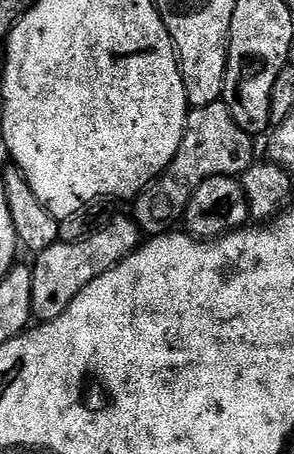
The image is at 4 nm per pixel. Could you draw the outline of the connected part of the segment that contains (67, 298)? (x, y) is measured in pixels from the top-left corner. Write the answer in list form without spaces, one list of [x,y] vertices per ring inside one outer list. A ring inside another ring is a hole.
[[[114,217],[102,230],[97,230],[81,242],[57,241],[51,248],[47,248],[42,254],[36,255],[31,269],[33,279],[31,280],[31,304],[33,305],[33,318],[38,323],[50,322],[63,312],[103,272],[107,272],[111,267],[118,266],[129,254],[137,249],[142,241],[143,235],[132,217]]]

